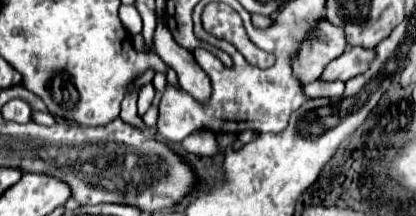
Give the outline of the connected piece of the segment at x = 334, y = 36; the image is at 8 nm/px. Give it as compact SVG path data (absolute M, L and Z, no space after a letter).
M327 20L319 22L317 30L313 34L307 34L297 56L297 78L301 78L301 82L305 84L313 82L321 76L323 68L331 60L341 56L347 48L349 44L345 40L345 32L339 26Z

